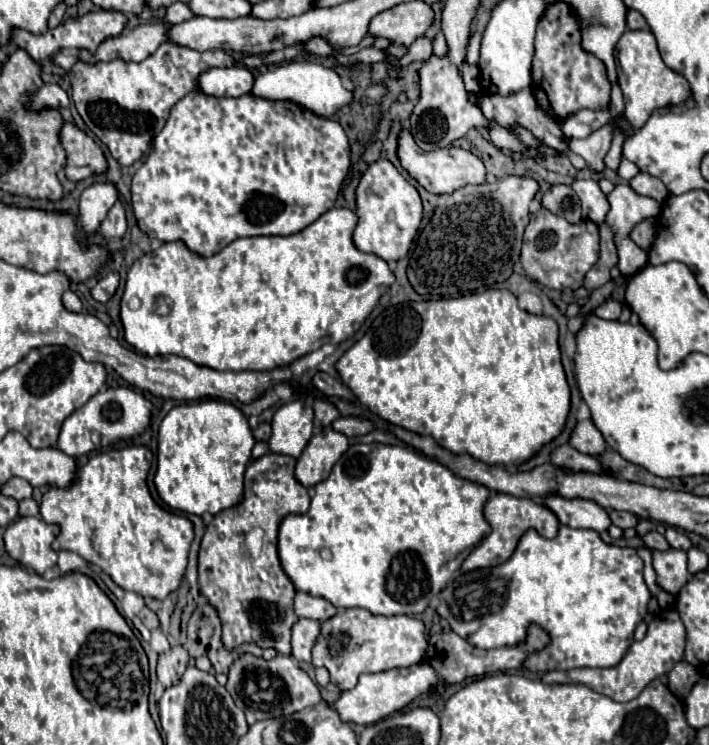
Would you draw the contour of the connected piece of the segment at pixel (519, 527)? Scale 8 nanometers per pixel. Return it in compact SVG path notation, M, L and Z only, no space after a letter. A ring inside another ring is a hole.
M494 494L484 506L484 516L486 516L488 524L492 526L492 532L462 562L462 568L460 568L462 574L478 570L478 568L492 568L492 566L504 564L514 554L514 548L516 548L520 536L528 528L542 530L544 538L554 538L558 534L558 526L560 526L558 518L548 508L544 508L542 504L528 500L528 498L516 498L516 496L510 496L510 494Z

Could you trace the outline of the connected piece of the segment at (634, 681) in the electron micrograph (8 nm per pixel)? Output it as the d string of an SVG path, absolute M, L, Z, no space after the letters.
M674 608L660 610L650 620L644 640L632 642L624 660L618 666L614 666L614 668L574 668L574 670L566 670L566 672L560 672L560 670L544 672L544 682L548 682L548 684L586 684L592 690L596 690L604 696L610 696L616 702L628 702L628 700L636 698L648 686L648 682L666 674L668 670L672 670L672 666L676 662L682 660L684 638L686 638L686 632L684 632L684 624L682 624L678 612Z

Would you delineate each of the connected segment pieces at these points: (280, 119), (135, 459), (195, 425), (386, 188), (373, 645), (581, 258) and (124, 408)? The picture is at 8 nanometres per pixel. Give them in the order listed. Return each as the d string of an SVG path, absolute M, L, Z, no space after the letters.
M200 90L186 94L182 100L178 100L170 112L170 118L162 132L154 136L150 154L142 168L134 174L132 178L132 210L138 222L138 228L148 236L156 238L160 242L184 242L188 250L192 250L198 256L214 256L220 252L226 244L230 244L236 238L244 236L288 236L304 230L310 226L320 214L330 210L338 198L340 186L348 174L350 168L350 148L348 148L348 138L342 130L342 126L336 120L320 118L314 112L306 110L300 104L294 102L272 102L258 98L254 94L244 94L240 98L218 98L218 96L208 96Z
M124 446L100 452L84 466L78 468L76 478L66 488L48 488L40 502L40 516L48 524L58 524L60 534L52 542L54 550L72 550L86 562L96 564L106 572L122 590L132 590L142 596L164 600L180 584L186 564L188 550L194 540L192 522L180 514L162 510L148 492L148 470L152 452L146 446Z
M202 400L174 406L162 420L158 430L158 468L154 474L154 486L158 496L172 510L202 516L210 512L212 516L222 510L236 506L244 498L244 470L250 462L250 454L256 440L248 426L246 416L230 402L222 400Z
M376 160L368 166L368 170L360 178L360 184L356 186L356 216L358 216L358 224L354 230L354 246L360 252L380 256L382 260L400 260L408 254L412 240L418 232L422 220L422 202L418 190L398 172L398 168L390 160Z
M348 608L320 624L320 634L312 648L312 664L316 668L324 666L340 690L350 690L360 674L418 664L426 648L428 640L422 620L414 616L372 616L368 610Z
M540 208L536 214L532 214L530 224L524 232L520 258L522 268L532 280L552 290L578 290L580 286L584 286L584 276L598 262L598 258L600 234L596 222L584 220L584 224L572 224L546 208Z
M108 388L108 390L92 396L82 408L74 410L64 420L54 448L62 450L68 456L84 456L84 454L96 450L96 446L90 440L92 430L100 432L100 436L102 436L100 446L112 444L116 440L128 440L128 438L144 432L144 428L150 422L150 414L152 414L152 404L140 392L134 392L132 388Z

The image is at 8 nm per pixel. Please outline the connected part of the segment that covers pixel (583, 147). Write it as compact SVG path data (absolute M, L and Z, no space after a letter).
M606 122L600 130L592 132L588 136L588 140L568 140L568 148L570 148L570 152L580 154L592 170L600 172L604 168L602 158L612 144L612 134L614 134L612 122Z

